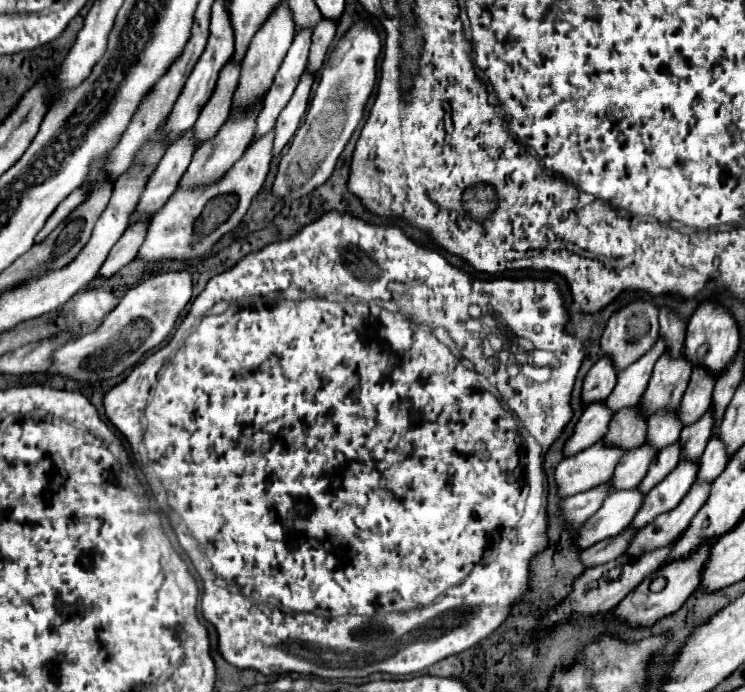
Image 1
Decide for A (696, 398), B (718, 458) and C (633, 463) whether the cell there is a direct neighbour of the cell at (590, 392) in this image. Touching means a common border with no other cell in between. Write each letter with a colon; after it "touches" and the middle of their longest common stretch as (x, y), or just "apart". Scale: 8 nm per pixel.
A: apart
B: apart
C: apart

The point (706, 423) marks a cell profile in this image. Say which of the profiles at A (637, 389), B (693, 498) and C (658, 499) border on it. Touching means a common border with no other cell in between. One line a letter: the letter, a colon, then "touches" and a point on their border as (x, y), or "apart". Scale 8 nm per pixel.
A: apart
B: apart
C: touches (690, 459)

